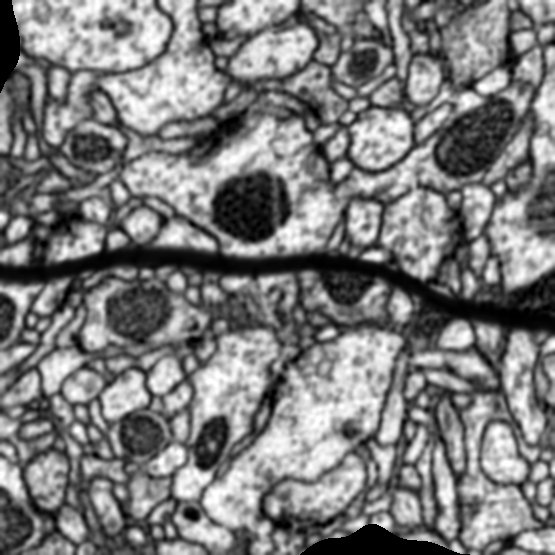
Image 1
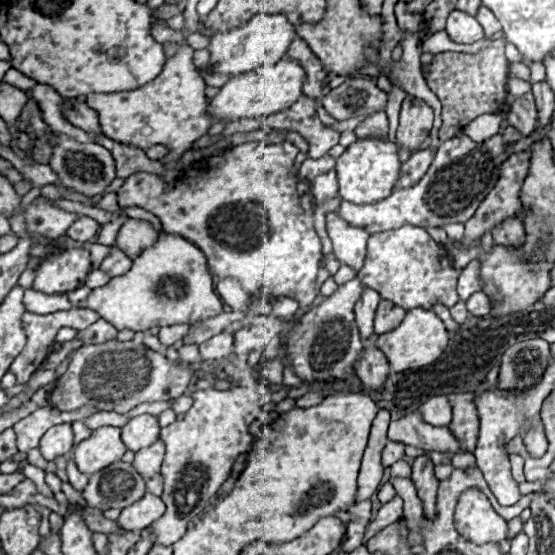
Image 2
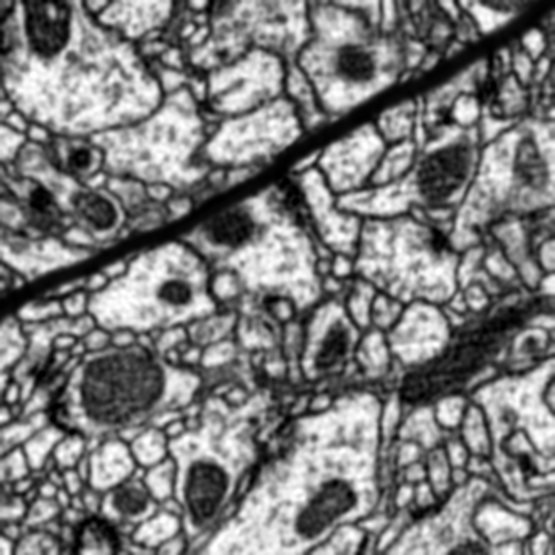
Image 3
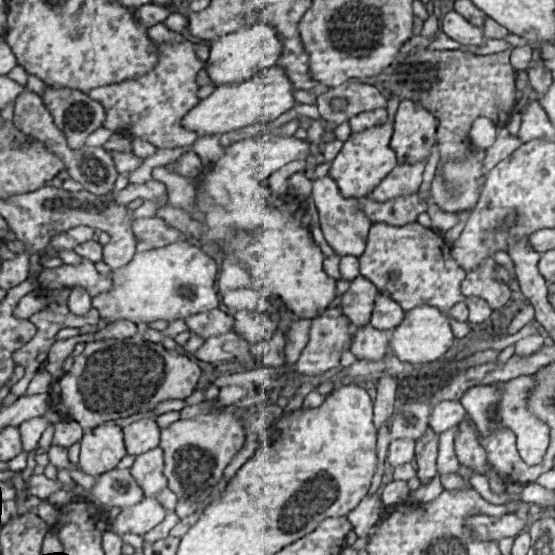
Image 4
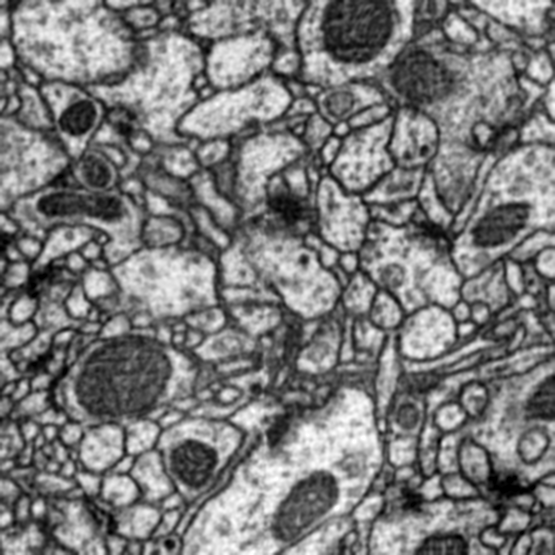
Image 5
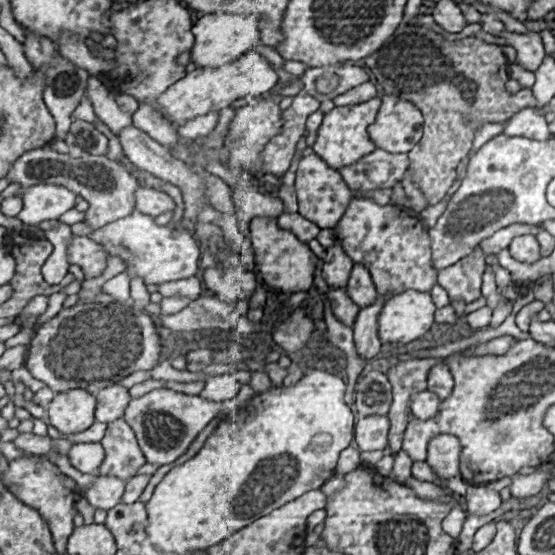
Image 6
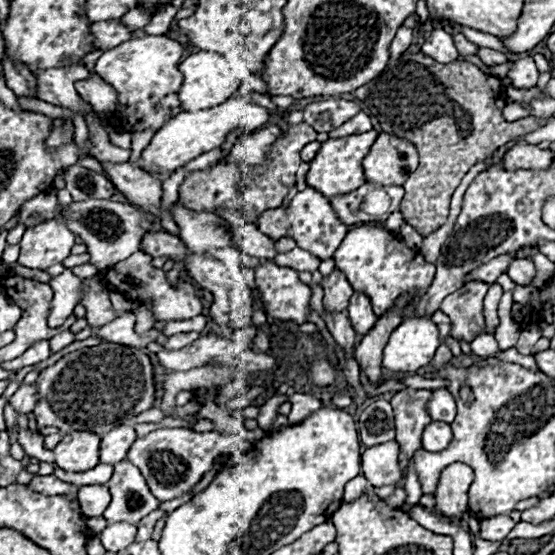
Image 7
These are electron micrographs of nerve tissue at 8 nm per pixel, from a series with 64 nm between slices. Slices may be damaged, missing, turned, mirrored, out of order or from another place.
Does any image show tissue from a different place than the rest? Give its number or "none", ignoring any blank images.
none

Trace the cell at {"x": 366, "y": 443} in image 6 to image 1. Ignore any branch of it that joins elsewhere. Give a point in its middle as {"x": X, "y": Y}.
{"x": 416, "y": 383}

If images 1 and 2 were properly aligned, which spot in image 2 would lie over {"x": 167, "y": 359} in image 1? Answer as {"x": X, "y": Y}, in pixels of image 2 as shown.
{"x": 143, "y": 415}

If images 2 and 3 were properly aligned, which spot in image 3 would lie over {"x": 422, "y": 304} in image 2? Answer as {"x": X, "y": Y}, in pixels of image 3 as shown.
{"x": 421, "y": 297}

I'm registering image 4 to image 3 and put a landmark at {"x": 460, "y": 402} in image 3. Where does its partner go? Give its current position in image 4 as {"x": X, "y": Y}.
{"x": 452, "y": 405}

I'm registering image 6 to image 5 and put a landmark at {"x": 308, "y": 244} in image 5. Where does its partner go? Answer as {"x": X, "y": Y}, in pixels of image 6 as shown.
{"x": 288, "y": 221}

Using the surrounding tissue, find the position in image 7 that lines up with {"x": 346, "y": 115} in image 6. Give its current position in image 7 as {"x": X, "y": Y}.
{"x": 341, "y": 148}

